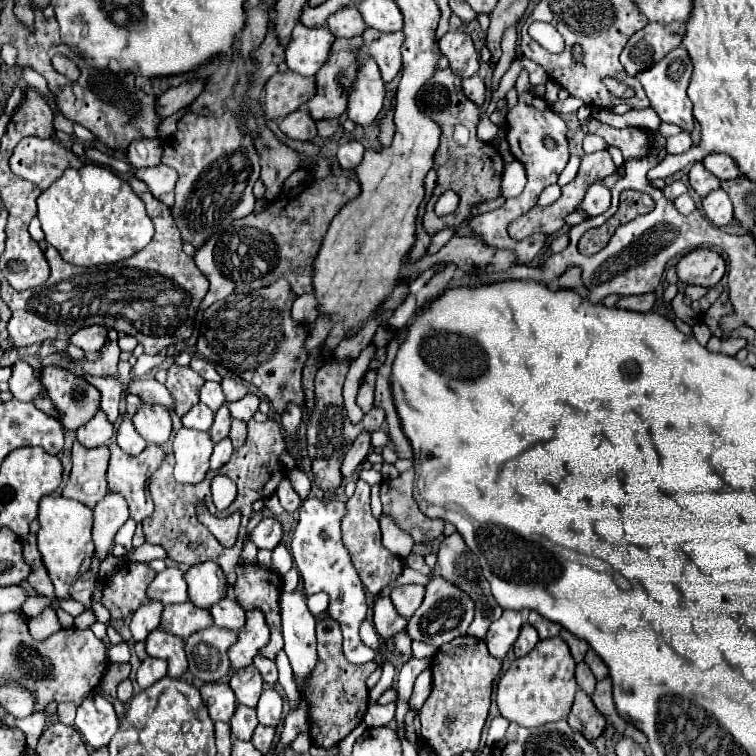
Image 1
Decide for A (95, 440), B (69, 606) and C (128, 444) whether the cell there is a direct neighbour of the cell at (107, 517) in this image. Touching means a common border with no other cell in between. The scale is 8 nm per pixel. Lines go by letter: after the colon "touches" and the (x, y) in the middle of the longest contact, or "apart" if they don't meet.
A: apart
B: apart
C: apart

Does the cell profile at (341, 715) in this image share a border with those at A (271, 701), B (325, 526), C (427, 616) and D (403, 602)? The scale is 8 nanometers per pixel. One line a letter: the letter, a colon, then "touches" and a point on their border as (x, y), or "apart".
A: apart
B: touches (342, 642)
C: apart
D: apart

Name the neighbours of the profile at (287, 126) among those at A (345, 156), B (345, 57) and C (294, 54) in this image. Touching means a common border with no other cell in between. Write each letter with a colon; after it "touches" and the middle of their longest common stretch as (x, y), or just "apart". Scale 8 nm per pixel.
A: apart
B: touches (309, 114)
C: apart

